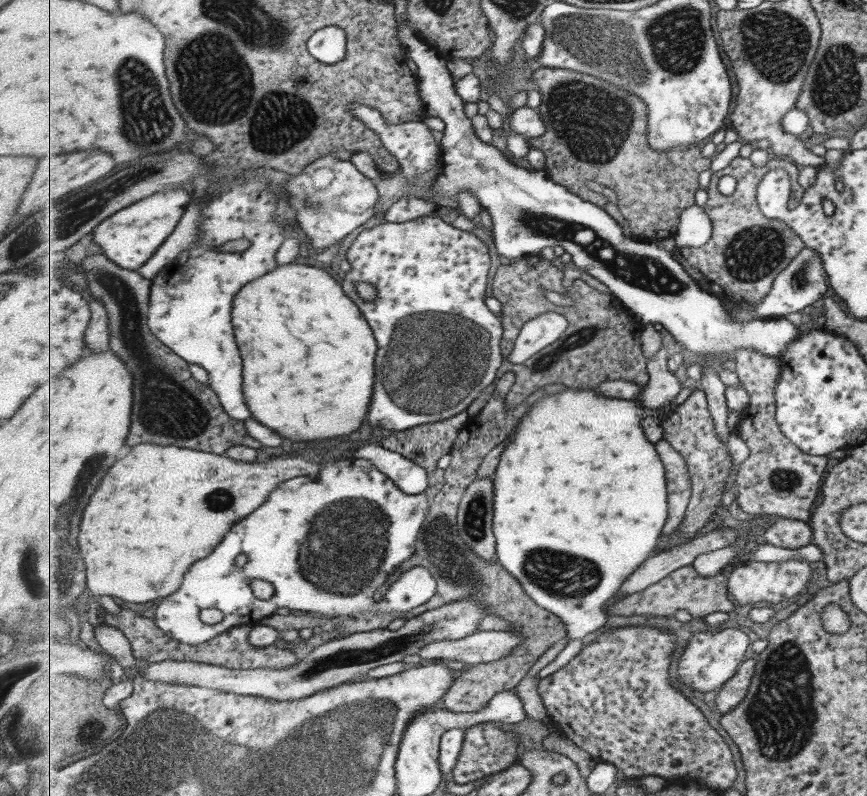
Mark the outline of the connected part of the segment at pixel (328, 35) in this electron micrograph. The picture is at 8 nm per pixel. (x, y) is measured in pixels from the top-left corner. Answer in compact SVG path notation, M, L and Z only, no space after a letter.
M326 26L308 43L308 49L317 61L337 65L347 57L349 37L340 26Z

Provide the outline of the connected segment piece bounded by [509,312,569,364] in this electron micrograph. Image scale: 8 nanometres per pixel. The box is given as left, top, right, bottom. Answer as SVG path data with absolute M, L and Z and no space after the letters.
M547 312L526 322L509 356L510 361L513 364L523 364L534 354L559 340L568 328L568 318L557 312Z

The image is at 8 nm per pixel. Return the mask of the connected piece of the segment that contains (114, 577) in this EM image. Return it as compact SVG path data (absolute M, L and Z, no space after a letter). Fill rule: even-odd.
M139 444L111 468L111 474L99 486L95 498L91 498L79 534L79 548L87 562L87 595L92 599L81 606L81 624L84 629L93 629L105 622L106 611L99 604L99 596L111 596L137 604L145 604L157 598L164 599L175 594L183 576L197 560L207 558L222 544L226 534L242 518L254 513L283 482L290 478L308 475L311 480L319 478L323 465L340 461L337 454L328 461L315 462L303 457L276 457L266 462L240 461L207 451ZM197 484L205 484L197 492Z

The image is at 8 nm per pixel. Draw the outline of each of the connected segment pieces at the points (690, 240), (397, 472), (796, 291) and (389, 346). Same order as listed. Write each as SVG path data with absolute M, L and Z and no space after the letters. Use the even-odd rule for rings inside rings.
M696 204L686 208L681 214L678 233L673 237L675 250L701 248L709 242L712 234L712 220L704 207Z
M369 443L353 451L355 458L371 460L397 486L410 495L421 494L429 488L429 474L426 468L414 463L406 456L387 450L383 444Z
M805 246L799 257L795 258L795 261L782 274L779 274L770 294L759 305L733 302L721 294L716 293L715 295L722 298L723 306L726 306L731 317L736 321L748 323L757 319L780 318L794 312L799 313L800 310L807 308L822 297L827 290L826 281L826 272L822 260L819 259L819 255L813 249ZM747 306L751 306L752 310L747 310Z
M432 215L421 217L409 222L384 223L375 225L370 229L363 230L359 238L352 240L347 247L346 261L351 265L350 271L343 280L343 288L354 302L357 302L365 314L367 322L370 322L371 328L375 330L375 338L379 338L379 358L377 358L377 374L379 380L375 384L375 400L371 403L370 413L367 418L367 427L379 426L389 429L392 432L406 431L410 428L445 420L454 417L456 414L466 411L471 403L485 390L497 376L499 368L503 366L506 359L501 354L502 336L504 335L504 324L500 314L491 312L485 304L485 290L489 286L489 270L491 270L491 257L489 248L481 238L477 238L471 232L454 228L451 223L445 222L441 217L432 217ZM358 285L373 285L376 287L376 297L374 300L365 300L357 296L355 289Z

